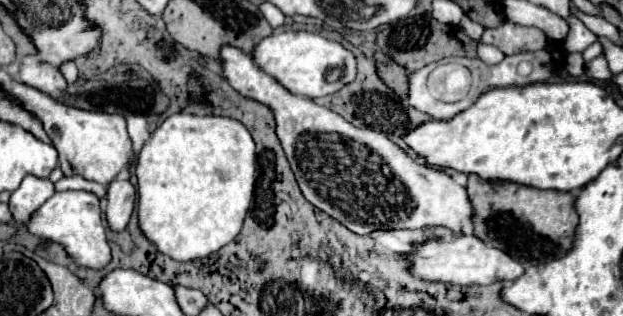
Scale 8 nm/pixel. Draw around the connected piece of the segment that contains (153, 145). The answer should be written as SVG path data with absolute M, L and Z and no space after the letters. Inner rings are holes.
M169 115L137 157L139 225L157 251L175 261L203 259L233 241L255 189L255 143L235 119Z

